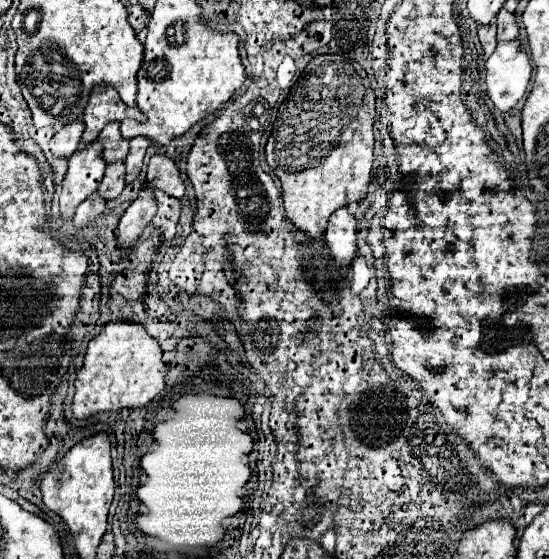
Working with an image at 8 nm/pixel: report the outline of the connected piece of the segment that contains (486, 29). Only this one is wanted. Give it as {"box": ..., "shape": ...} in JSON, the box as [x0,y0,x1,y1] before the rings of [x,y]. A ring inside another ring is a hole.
{"box":[477,24,497,60],"shape":[[[491,24],[491,26],[479,26],[477,36],[479,36],[479,42],[481,42],[481,46],[483,46],[483,56],[485,56],[485,60],[491,56],[491,52],[493,52],[495,46],[497,46],[495,30],[497,30],[495,24]]]}

